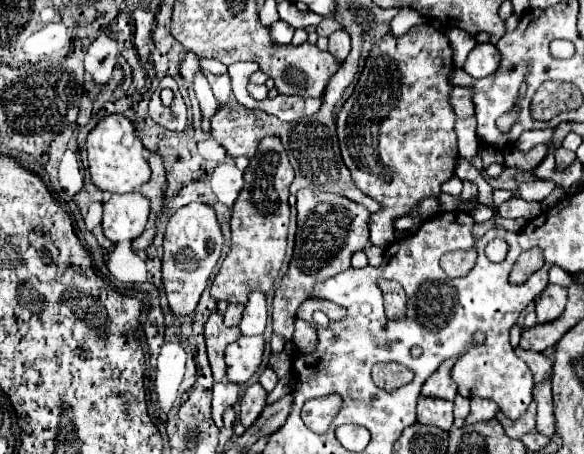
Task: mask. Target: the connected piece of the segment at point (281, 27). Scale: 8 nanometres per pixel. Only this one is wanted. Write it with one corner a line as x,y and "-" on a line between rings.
279,20
271,26
271,36
273,36
273,42
275,44
291,44
291,38
293,38
293,28
287,26
287,22

